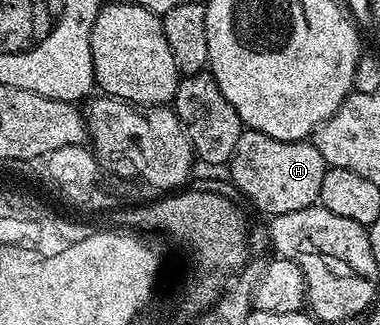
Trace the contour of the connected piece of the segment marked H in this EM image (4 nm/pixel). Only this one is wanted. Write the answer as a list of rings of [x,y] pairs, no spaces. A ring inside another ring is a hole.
[[[249,130],[243,131],[236,143],[234,156],[228,163],[235,186],[266,218],[315,207],[327,167],[324,154],[320,154],[317,143],[309,139],[281,140]]]

